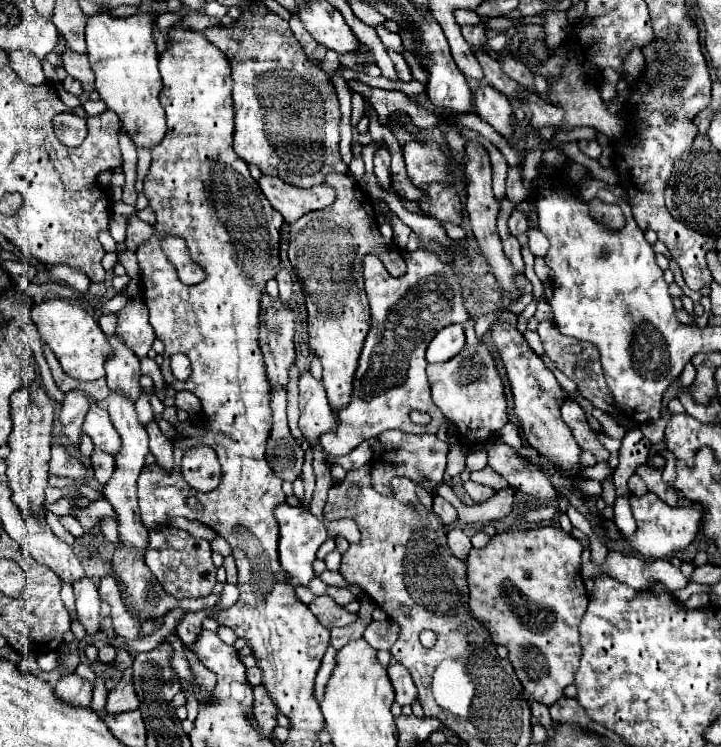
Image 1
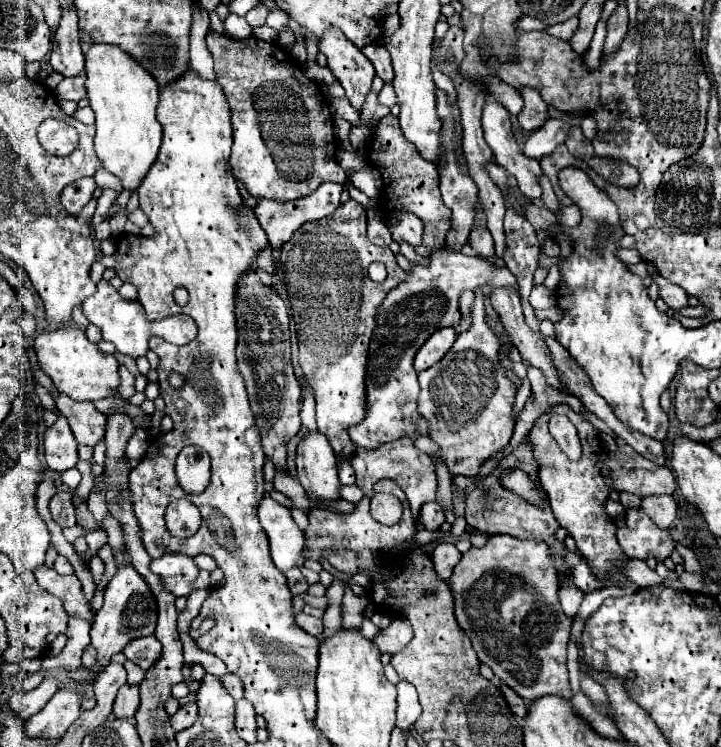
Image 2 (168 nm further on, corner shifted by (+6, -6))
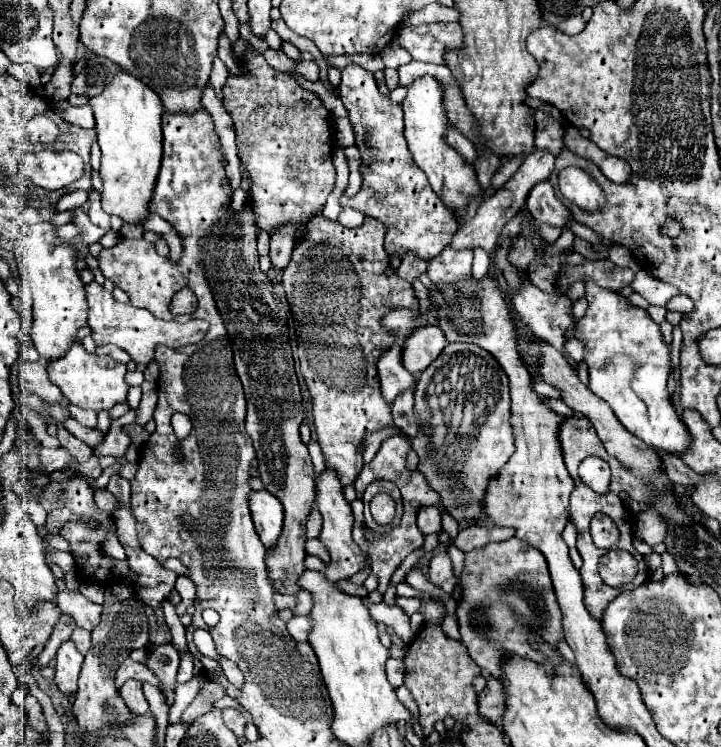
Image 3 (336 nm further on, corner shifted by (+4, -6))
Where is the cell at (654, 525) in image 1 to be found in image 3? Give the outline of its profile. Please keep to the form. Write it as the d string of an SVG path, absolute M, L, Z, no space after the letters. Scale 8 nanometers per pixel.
M601 513L591 519L590 534L597 547L607 550L615 546L619 537L615 523L607 516L602 518Z

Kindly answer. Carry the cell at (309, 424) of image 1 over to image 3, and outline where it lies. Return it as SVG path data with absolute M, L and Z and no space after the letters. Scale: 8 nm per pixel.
M327 467L323 473L319 473L316 483L315 503L319 507L323 519L319 541L327 547L327 551L331 555L331 563L327 567L329 567L329 571L333 571L333 575L327 575L329 581L349 579L353 573L357 573L365 567L365 555L352 538L353 513L351 513L351 505L345 499L342 491L343 485L339 483L339 475L333 469Z

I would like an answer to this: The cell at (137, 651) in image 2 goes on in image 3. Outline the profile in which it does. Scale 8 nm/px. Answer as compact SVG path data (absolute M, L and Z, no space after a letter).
M171 643L153 645L147 649L147 657L143 661L161 681L163 697L169 705L173 705L173 691L175 691L175 677L179 669L179 655Z

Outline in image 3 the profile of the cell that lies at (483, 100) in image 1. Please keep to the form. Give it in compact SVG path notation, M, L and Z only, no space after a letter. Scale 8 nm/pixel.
M541 181L531 189L525 207L535 219L549 223L549 225L565 227L573 219L569 209L555 197L549 181Z

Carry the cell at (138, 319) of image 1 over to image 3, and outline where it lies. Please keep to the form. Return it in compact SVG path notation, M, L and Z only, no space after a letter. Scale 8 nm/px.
M91 281L85 285L87 291L87 303L89 303L89 327L91 335L97 345L107 345L113 343L121 349L125 349L135 363L149 363L153 359L153 351L157 345L167 345L167 347L183 347L189 343L197 343L203 339L203 335L209 329L209 323L201 319L190 319L187 323L177 321L163 321L153 317L149 311L133 307L131 303L119 303L113 299L113 293L107 291L103 285L97 281Z

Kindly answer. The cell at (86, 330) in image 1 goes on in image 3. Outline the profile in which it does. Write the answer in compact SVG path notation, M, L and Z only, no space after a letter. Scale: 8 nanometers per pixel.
M77 341L69 347L69 351L63 357L47 363L47 373L49 379L63 391L63 395L81 409L93 409L93 411L111 409L115 403L125 401L129 389L129 385L125 383L127 367L123 363L115 361L109 355L99 357L97 353L87 353L83 345Z

